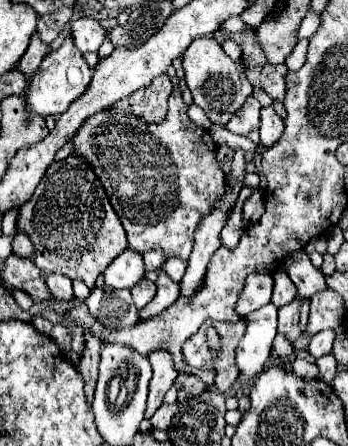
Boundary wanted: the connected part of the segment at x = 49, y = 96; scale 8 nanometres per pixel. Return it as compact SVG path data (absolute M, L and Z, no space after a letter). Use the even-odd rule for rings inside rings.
M68 34L64 44L56 52L48 54L42 60L36 76L30 80L30 90L26 94L26 104L30 106L32 112L36 112L40 116L50 116L50 114L58 116L58 114L66 112L68 106L76 98L80 98L82 92L86 92L86 86L90 86L92 74L94 74L94 70L90 70L86 60L82 58L82 52L78 48L74 48L74 40Z

